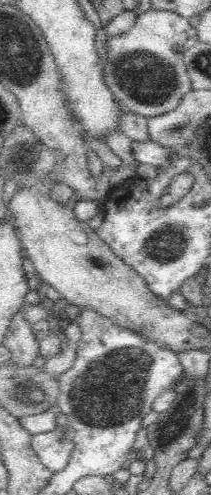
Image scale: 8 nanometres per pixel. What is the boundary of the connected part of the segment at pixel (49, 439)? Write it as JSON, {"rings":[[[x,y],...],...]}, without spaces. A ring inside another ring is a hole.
{"rings":[[[60,430],[38,433],[31,439],[31,448],[39,457],[41,464],[56,473],[64,469],[71,458],[74,447],[71,436]]]}

